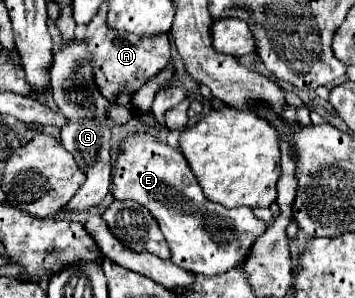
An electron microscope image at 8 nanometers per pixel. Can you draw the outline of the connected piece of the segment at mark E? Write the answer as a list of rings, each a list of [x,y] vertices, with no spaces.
[[[151,132],[129,134],[121,140],[119,154],[113,162],[111,192],[115,200],[135,200],[145,206],[159,222],[171,248],[171,260],[183,270],[205,276],[223,274],[237,266],[267,230],[267,224],[255,218],[247,206],[227,210],[225,206],[209,202],[183,154]]]

